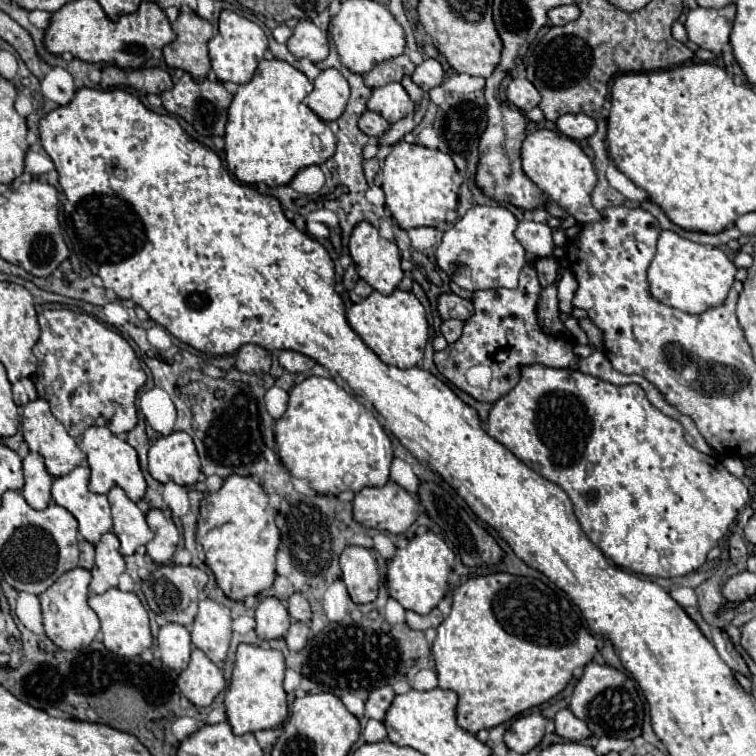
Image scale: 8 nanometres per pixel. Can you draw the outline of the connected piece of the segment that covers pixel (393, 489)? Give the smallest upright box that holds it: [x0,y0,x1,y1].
[353,481,419,533]

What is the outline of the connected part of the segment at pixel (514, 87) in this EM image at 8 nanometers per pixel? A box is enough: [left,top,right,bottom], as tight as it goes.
[507,77,541,111]

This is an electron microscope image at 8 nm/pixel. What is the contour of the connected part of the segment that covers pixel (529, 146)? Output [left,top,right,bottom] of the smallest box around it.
[523,129,601,223]

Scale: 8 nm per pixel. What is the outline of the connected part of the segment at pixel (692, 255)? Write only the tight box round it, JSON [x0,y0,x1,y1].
[649,231,735,313]

